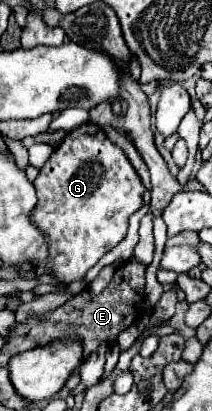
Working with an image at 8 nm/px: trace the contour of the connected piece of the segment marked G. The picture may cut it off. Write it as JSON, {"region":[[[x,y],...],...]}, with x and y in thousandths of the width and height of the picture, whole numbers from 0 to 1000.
{"region":[[[434,297],[321,321],[283,365],[255,365],[189,409],[160,457],[179,496],[151,530],[226,574],[226,667],[302,691],[387,681],[491,618],[557,599],[604,564],[604,530],[679,496],[660,428],[594,375]]]}

